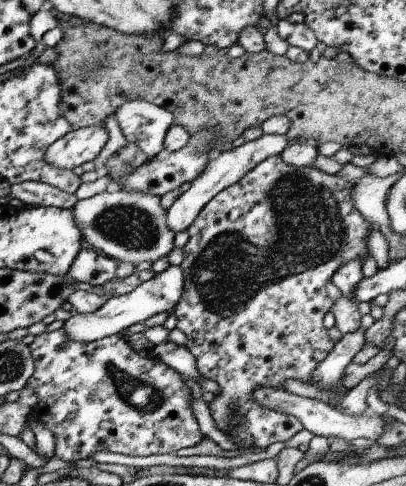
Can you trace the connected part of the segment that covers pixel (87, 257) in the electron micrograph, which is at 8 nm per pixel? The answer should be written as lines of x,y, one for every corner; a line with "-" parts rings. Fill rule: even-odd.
84,245
70,264
66,274
76,282
84,282
89,286
102,285
113,278
118,261
98,253

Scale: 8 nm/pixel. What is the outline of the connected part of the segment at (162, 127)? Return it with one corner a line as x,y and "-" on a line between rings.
143,99
122,102
114,112
115,120
126,138
138,148
135,164
148,161
164,153
166,130
174,124
172,114

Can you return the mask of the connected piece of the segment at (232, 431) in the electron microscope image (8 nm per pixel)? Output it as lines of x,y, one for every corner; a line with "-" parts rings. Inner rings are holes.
279,155
270,156
251,168
239,180
218,192
211,200
208,200
203,208
199,209
191,224
187,225
188,240
182,247
183,260
179,264
183,279
182,293
172,312
175,320
177,320
175,327
185,335
184,347
195,359
196,371
204,378
217,383
219,392
214,394
207,405
209,416
213,419
215,426
235,446
265,449
273,442
289,440
291,436
302,429
300,420
291,415
265,408
254,399
254,394
259,387
284,390
282,384
286,380
311,383
312,372
315,367
329,354
331,347
334,345
329,341
327,329
322,325
322,318
330,310
331,305
331,300
327,297
324,288
325,282
331,278
333,271
336,271
344,262
354,258
361,259
364,262
369,256
364,242
367,241
366,234
371,226
365,219
361,218
359,212
351,204
349,198
351,185
351,181
344,182
337,178
335,174
328,175
310,167
292,167
285,164

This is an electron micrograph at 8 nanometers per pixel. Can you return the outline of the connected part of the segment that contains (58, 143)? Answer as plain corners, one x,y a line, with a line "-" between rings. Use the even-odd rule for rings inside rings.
103,125
71,129
47,147
44,159
52,167
71,170
74,166
93,160
107,142

